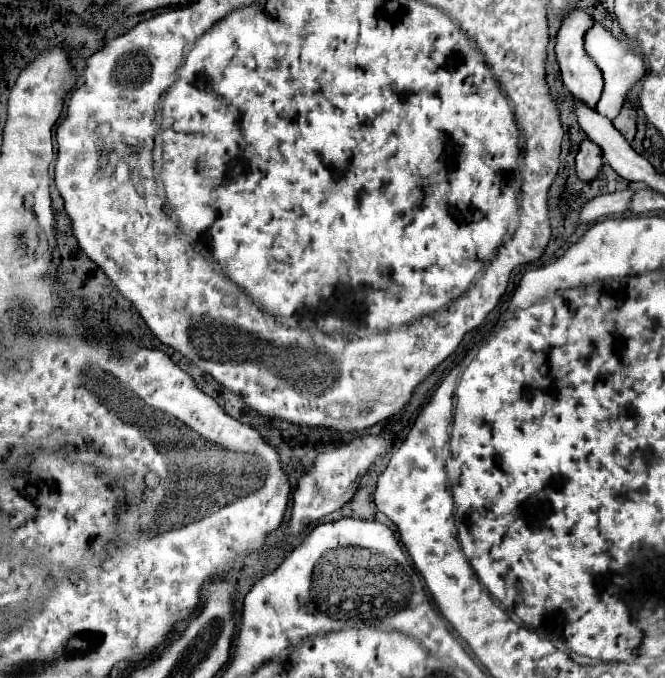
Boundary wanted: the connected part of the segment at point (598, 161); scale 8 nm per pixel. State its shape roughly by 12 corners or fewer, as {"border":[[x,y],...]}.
{"border":[[582,140],[576,172],[582,180],[596,178],[602,168],[602,150]]}

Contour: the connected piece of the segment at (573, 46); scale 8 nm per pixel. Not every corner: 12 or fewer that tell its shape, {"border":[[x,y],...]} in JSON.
{"border":[[572,8],[556,46],[562,82],[590,108],[602,94],[602,72],[584,50],[594,20]]}

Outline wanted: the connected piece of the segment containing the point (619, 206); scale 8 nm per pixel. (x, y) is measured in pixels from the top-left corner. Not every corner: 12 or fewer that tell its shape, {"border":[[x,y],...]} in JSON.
{"border":[[634,190],[596,196],[580,212],[580,222],[624,214]]}

